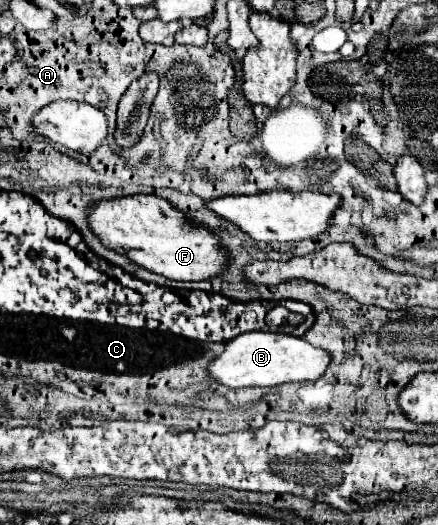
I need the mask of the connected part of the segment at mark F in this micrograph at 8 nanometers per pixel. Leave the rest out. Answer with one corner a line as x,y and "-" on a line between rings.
124,196
94,204
88,216
92,232
112,250
126,254
142,268
172,280
208,280
228,270
230,252
220,236
206,226
192,224
188,216
158,196

